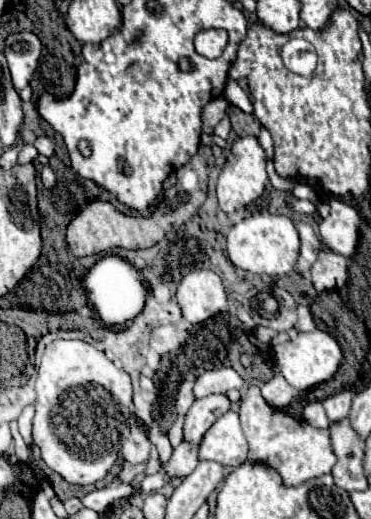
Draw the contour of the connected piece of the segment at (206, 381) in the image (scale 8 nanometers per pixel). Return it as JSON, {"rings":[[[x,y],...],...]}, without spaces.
{"rings":[[[222,367],[206,371],[202,377],[198,377],[194,385],[194,395],[196,399],[200,399],[210,393],[226,393],[230,389],[242,389],[242,387],[244,387],[244,377],[232,367]]]}

